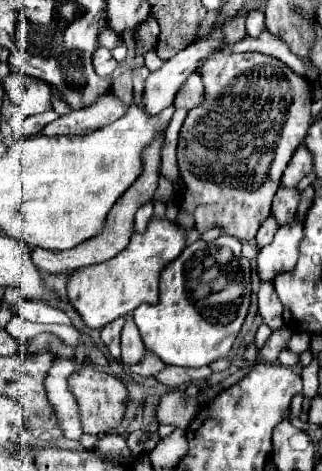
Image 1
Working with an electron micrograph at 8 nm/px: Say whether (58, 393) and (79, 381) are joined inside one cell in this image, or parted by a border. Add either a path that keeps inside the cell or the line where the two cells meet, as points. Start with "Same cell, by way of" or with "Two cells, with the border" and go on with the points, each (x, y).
Two cells, with the border (74, 372), (68, 378), (67, 383), (78, 405), (79, 423), (81, 423), (83, 433)

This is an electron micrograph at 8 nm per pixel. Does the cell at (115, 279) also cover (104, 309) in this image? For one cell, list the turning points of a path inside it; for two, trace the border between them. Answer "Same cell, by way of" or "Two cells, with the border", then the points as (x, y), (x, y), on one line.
Same cell, by way of (107, 294)

